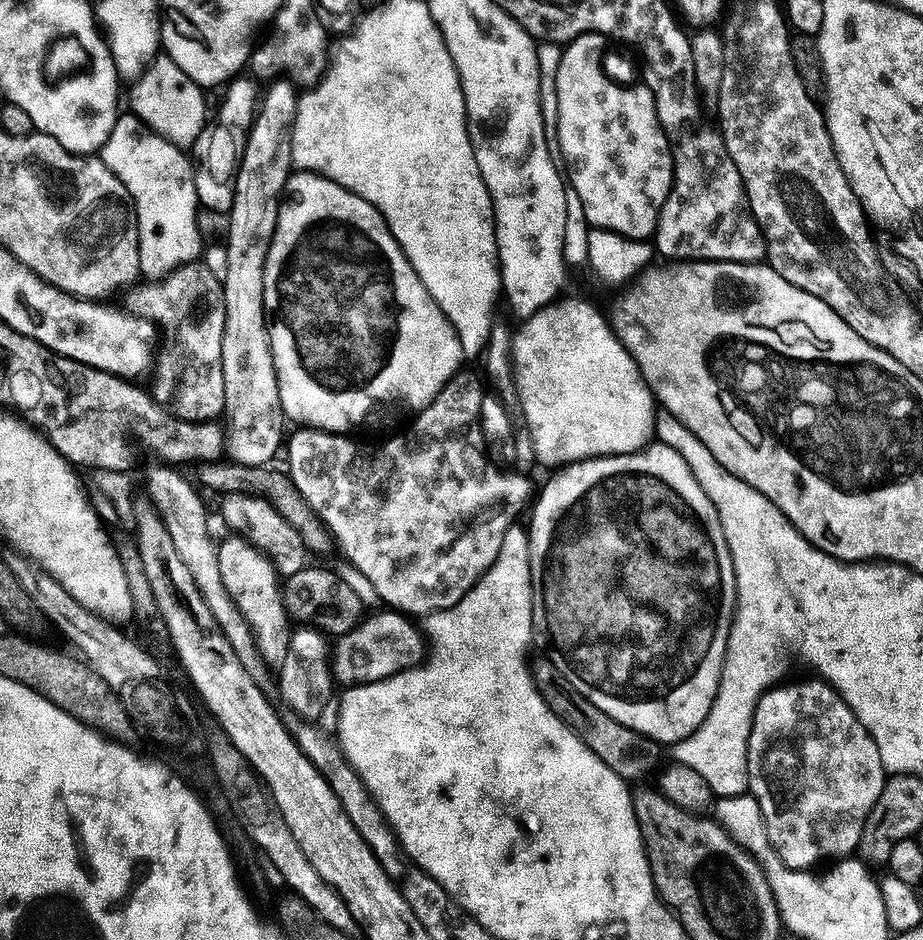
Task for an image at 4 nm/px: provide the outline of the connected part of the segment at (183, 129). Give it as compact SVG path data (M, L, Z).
M157 54L148 63L148 67L131 81L129 90L126 92L126 100L128 96L128 104L130 107L131 115L136 116L138 119L144 121L149 128L160 133L160 135L167 138L171 143L178 145L185 150L191 149L195 144L196 139L200 136L200 131L206 127L206 119L204 115L207 114L208 108L204 105L204 96L206 96L205 89L192 81L186 74L182 74L182 70L178 70L178 66L168 56Z

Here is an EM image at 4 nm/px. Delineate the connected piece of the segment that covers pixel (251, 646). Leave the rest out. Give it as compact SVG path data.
M156 466L148 472L148 496L152 499L151 507L161 523L170 534L170 542L174 544L177 556L182 560L190 578L202 596L202 602L209 607L209 612L214 616L214 622L218 624L226 642L233 647L234 654L238 656L238 662L251 674L258 685L267 685L269 665L260 657L260 651L256 649L256 640L252 637L252 628L246 622L246 618L238 610L238 606L230 598L226 586L222 582L222 570L220 569L220 553L217 541L212 541L208 533L208 512L200 501L201 493L191 483L187 484L179 476L177 469L172 466Z

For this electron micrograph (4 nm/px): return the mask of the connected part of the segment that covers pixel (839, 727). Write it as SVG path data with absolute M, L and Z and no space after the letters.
M823 679L800 680L797 684L777 683L761 693L760 701L756 703L753 712L752 725L748 735L748 791L758 802L758 810L762 810L762 818L766 822L766 834L774 846L774 850L791 868L803 868L805 870L816 866L819 860L827 856L831 858L848 858L860 847L862 830L874 802L878 802L878 794L882 794L882 786L886 779L886 773L882 766L882 758L878 754L878 746L874 746L874 738L858 722L858 718L850 710L850 706L839 694L832 689L832 685Z

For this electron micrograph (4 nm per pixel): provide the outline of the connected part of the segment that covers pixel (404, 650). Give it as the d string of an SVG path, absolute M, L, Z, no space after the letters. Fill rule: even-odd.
M391 610L369 615L352 633L339 637L334 644L334 680L340 686L373 684L400 672L423 665L426 660L426 640L420 637L413 621Z

